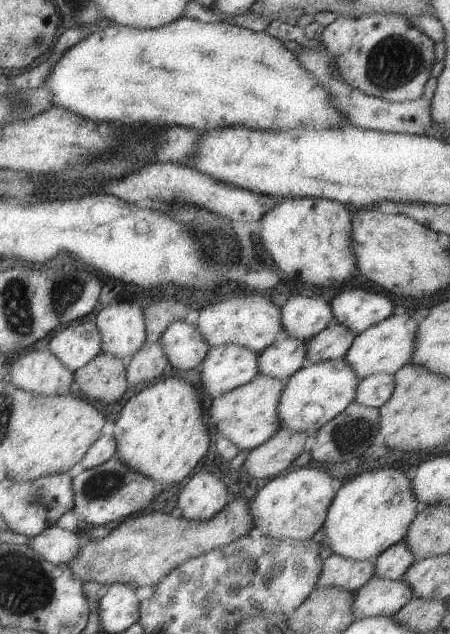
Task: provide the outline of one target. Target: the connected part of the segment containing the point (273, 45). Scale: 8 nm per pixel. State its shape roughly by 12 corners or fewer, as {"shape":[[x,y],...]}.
{"shape":[[109,23],[53,104],[120,126],[350,124],[266,31]]}

